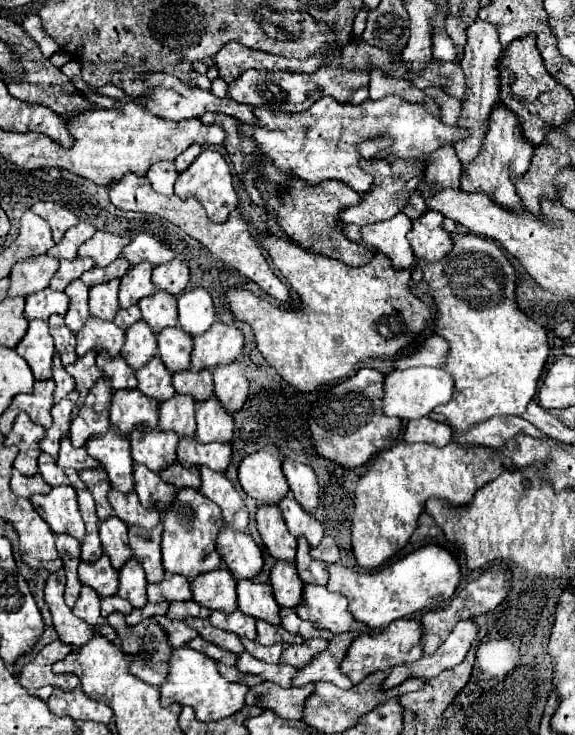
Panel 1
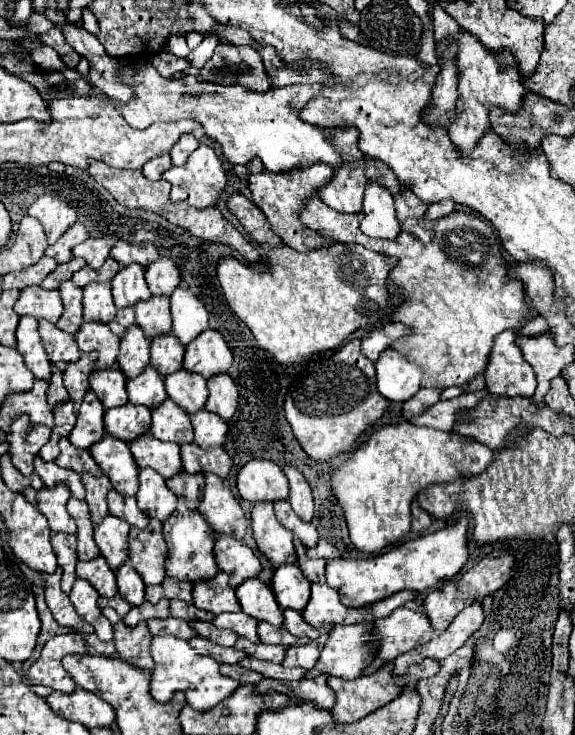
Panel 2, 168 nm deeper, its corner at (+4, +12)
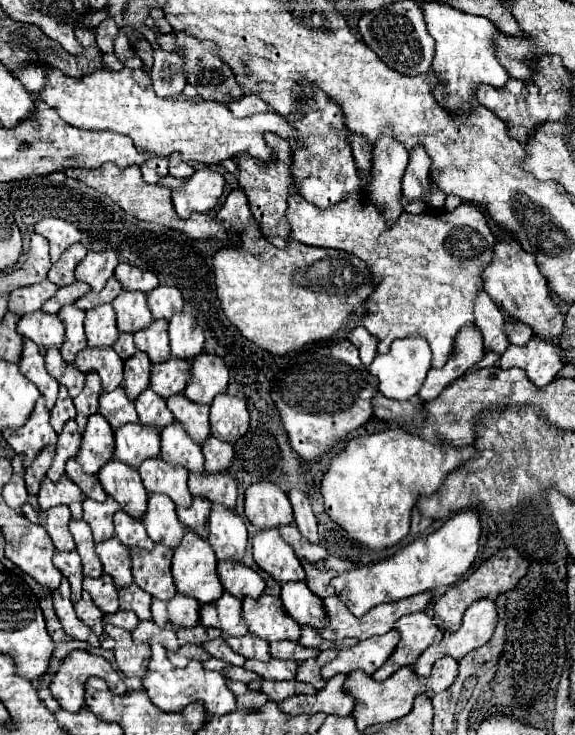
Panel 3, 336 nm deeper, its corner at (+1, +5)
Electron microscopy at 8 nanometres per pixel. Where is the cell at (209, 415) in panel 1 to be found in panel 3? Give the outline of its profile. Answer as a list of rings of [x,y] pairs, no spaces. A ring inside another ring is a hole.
[[[209,435],[203,441],[203,455],[205,455],[205,471],[215,473],[215,471],[225,471],[231,467],[233,459],[233,447],[227,441],[221,441],[213,435]]]

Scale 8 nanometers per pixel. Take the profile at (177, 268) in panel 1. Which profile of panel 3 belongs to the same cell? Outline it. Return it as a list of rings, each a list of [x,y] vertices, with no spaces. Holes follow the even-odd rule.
[[[159,285],[147,293],[147,301],[153,313],[153,319],[171,319],[175,311],[183,307],[183,295],[177,287]]]

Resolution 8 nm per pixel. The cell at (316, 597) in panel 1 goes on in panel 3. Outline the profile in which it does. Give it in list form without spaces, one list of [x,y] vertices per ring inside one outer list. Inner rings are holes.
[[[427,591],[427,593],[419,593],[415,597],[407,597],[403,601],[393,601],[393,603],[383,603],[383,605],[377,605],[373,607],[371,611],[367,611],[363,617],[355,617],[351,611],[347,611],[347,607],[341,603],[339,597],[327,597],[323,599],[323,605],[325,605],[325,611],[327,611],[327,627],[319,631],[319,635],[323,639],[329,639],[329,641],[337,641],[337,639],[345,639],[345,637],[355,637],[355,639],[367,639],[367,637],[373,637],[373,635],[383,635],[387,631],[393,629],[395,621],[407,613],[415,613],[415,611],[423,611],[427,607],[427,603],[431,601],[433,593]]]

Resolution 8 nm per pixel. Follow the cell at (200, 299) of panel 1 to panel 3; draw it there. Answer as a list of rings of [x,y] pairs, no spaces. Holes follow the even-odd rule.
[[[179,311],[169,321],[169,339],[171,339],[171,355],[177,359],[193,359],[203,351],[205,333],[197,325],[195,317]]]

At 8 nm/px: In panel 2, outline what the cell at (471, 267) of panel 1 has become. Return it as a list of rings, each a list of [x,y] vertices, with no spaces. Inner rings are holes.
[[[316,194],[302,202],[300,208],[300,220],[306,228],[322,234],[322,238],[334,240],[334,242],[356,242],[362,244],[364,248],[390,254],[398,258],[398,264],[390,272],[392,282],[402,290],[404,302],[394,310],[392,322],[400,322],[408,326],[412,332],[408,336],[402,336],[390,344],[390,348],[398,350],[400,354],[408,356],[412,362],[418,366],[424,366],[424,386],[440,386],[440,388],[450,388],[458,384],[468,384],[470,378],[474,378],[478,372],[484,372],[490,350],[494,344],[494,336],[512,328],[520,330],[528,320],[530,320],[530,308],[524,300],[524,290],[518,280],[508,280],[508,270],[506,270],[506,260],[500,252],[498,236],[494,228],[484,222],[482,218],[474,216],[476,212],[466,210],[466,208],[456,208],[452,214],[430,222],[430,220],[420,220],[428,230],[432,230],[432,240],[428,244],[420,242],[416,236],[410,232],[400,232],[394,240],[380,240],[380,238],[368,238],[360,232],[360,220],[364,218],[364,212],[358,214],[344,214],[328,208]]]

